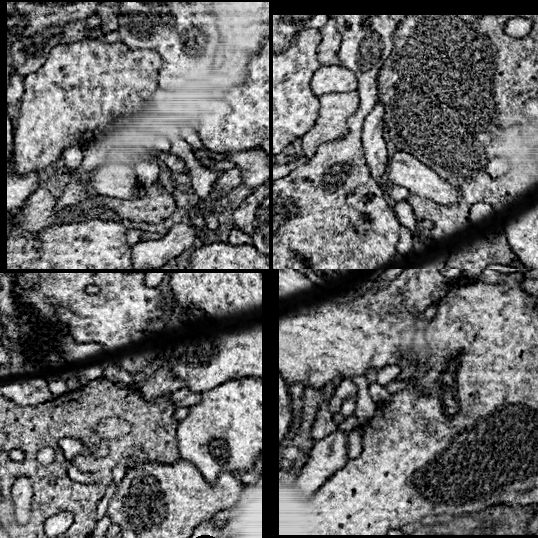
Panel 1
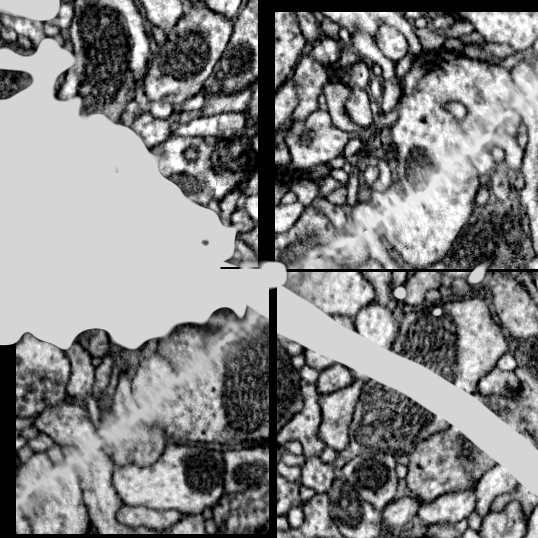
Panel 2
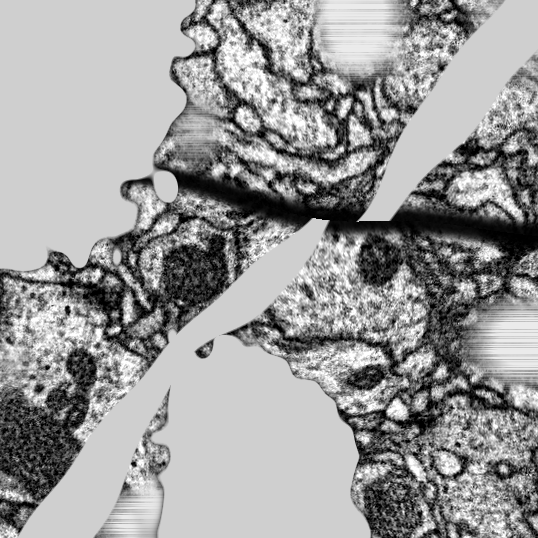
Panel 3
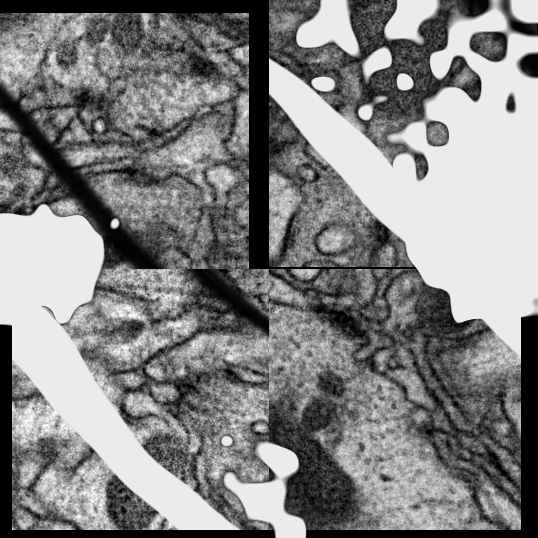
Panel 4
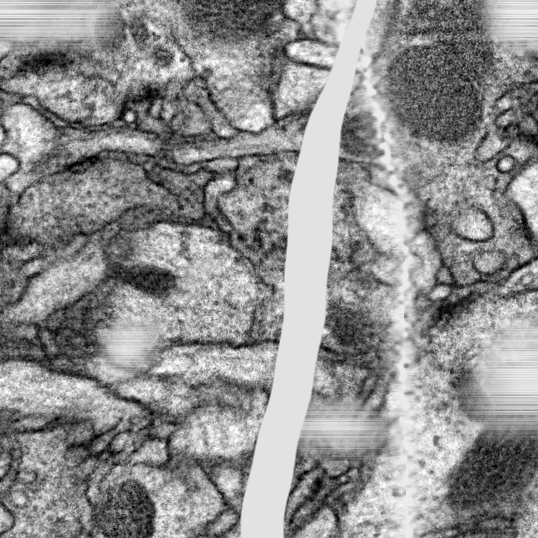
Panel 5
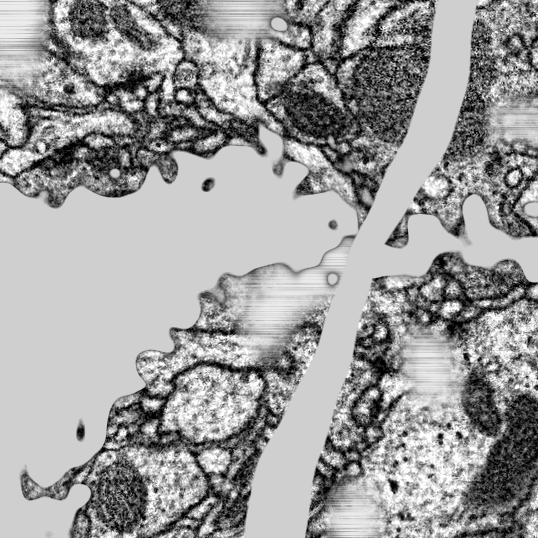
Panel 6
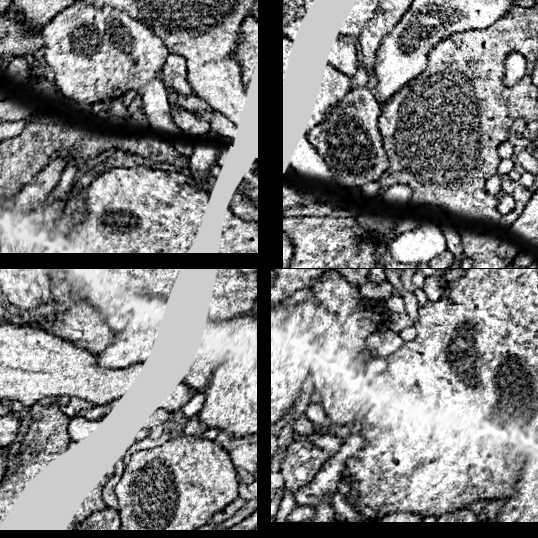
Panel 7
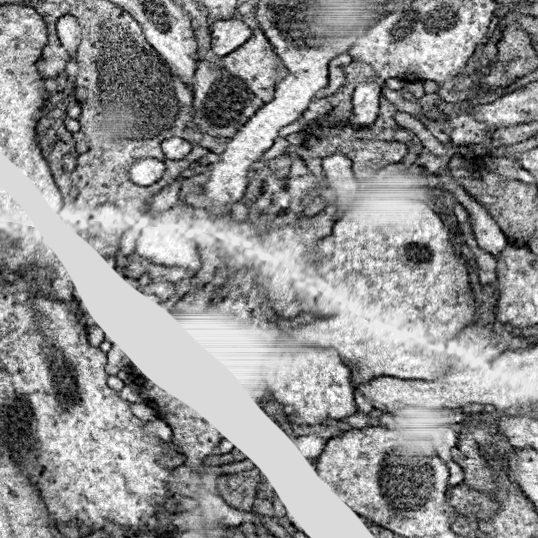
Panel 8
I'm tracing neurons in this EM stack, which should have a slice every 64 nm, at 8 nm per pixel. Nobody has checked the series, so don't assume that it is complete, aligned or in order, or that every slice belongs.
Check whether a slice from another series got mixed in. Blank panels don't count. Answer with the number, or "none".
2

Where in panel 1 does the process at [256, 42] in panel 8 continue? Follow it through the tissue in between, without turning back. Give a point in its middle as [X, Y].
[331, 125]

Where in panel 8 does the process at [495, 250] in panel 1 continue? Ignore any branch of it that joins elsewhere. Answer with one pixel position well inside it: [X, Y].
[130, 97]

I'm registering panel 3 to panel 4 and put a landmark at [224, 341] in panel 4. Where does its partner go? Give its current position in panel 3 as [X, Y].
[468, 360]

